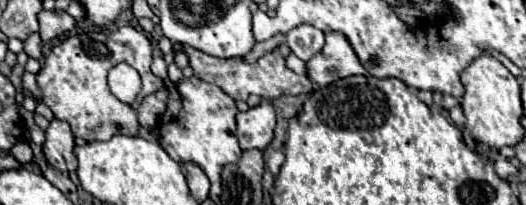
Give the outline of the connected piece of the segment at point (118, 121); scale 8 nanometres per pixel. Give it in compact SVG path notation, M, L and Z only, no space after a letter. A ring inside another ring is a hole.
M124 26L112 34L78 34L66 38L62 44L54 46L46 56L42 70L36 74L38 88L42 92L42 102L54 112L58 120L70 124L72 134L84 138L86 142L110 140L120 130L128 136L136 136L138 124L138 106L140 102L160 90L164 82L150 70L152 64L152 42L132 26ZM120 62L130 64L142 76L142 90L134 104L122 104L106 84L108 70Z

